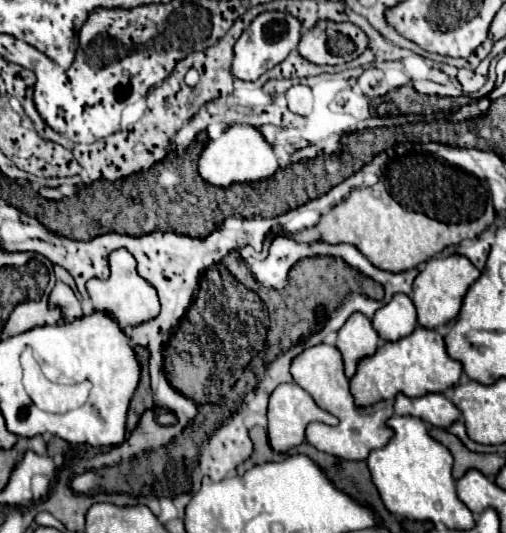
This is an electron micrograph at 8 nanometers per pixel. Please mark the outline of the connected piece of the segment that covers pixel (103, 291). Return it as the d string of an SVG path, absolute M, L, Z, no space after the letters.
M119 248L119 250L113 250L109 254L109 270L111 270L111 274L109 274L107 280L91 278L87 282L87 292L93 300L95 310L111 312L121 328L141 324L141 322L151 320L153 316L157 316L157 312L159 312L157 290L145 278L139 276L137 260L133 258L133 254L127 248Z

